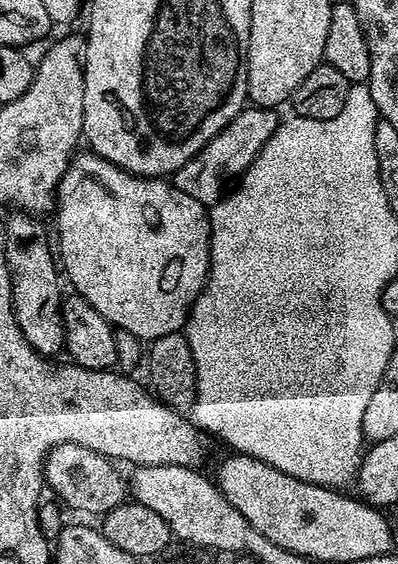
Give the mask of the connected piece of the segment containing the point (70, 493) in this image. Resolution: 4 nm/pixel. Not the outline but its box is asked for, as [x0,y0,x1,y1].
[44,444,126,514]

